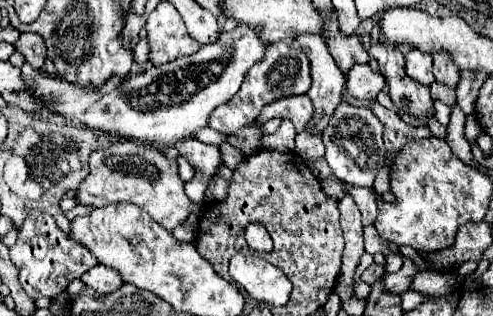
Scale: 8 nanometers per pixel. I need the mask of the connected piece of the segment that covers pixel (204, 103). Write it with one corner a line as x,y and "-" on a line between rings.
237,26
233,32
221,32
219,42
201,46
201,50
191,56
151,66
127,78
111,78
107,86
89,92
79,90
79,86
63,78
49,78
33,70
27,62
21,66
21,72
27,82
35,82
35,94
39,94
39,98
55,98
57,114
77,118
95,130
121,134
123,138
173,146
179,138
193,136
209,124
211,112
237,94
247,70
263,58
265,48
267,46
259,40
259,32

